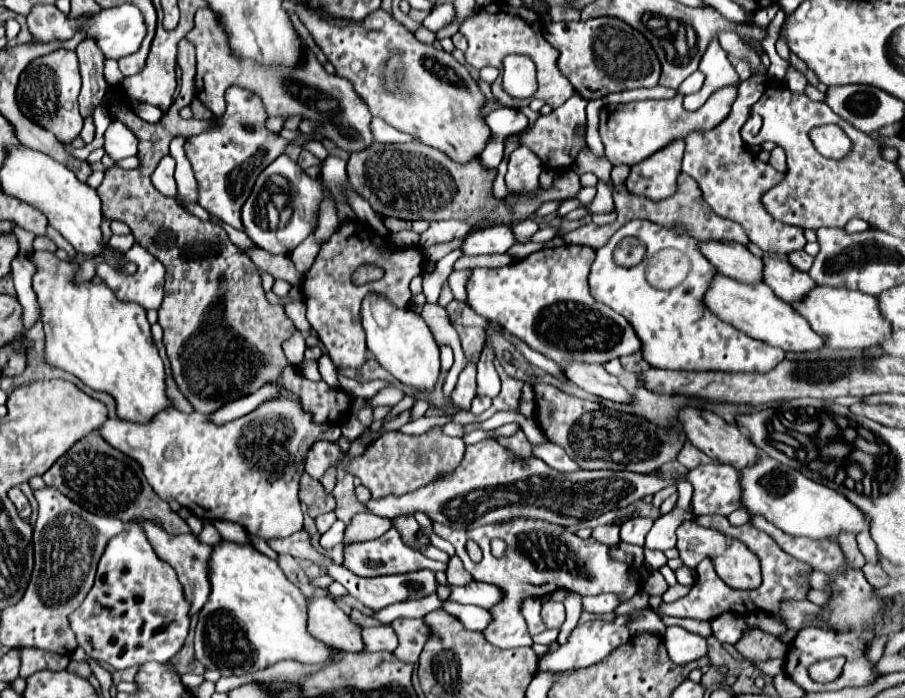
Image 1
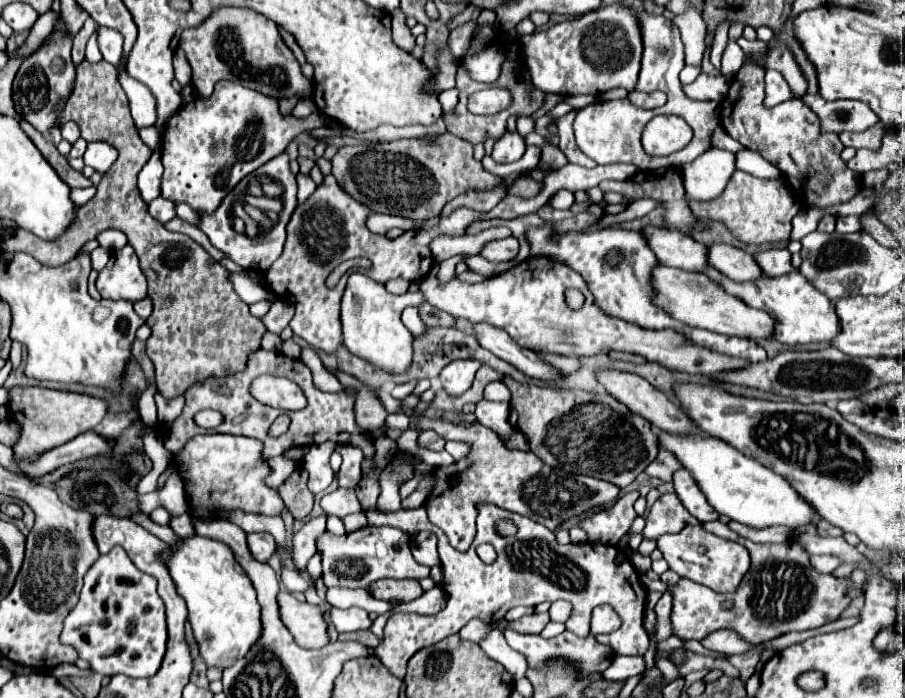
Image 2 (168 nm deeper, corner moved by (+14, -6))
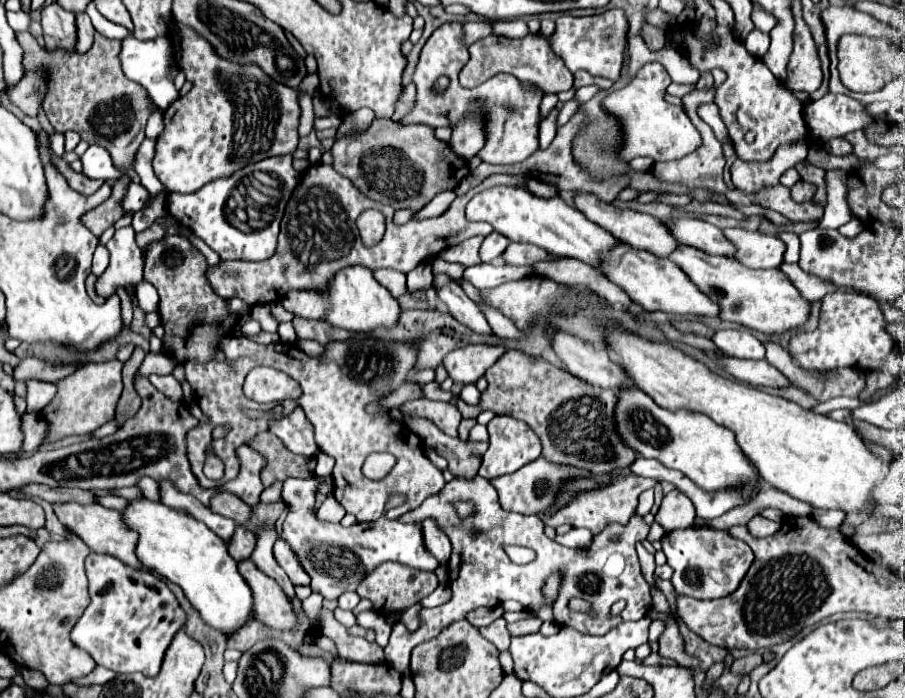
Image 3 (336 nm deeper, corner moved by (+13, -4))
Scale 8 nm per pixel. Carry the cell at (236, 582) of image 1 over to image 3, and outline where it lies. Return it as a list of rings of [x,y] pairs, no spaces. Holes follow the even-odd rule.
[[[150,499],[132,501],[124,511],[124,521],[140,535],[136,545],[138,559],[158,575],[180,585],[206,625],[230,637],[252,621],[252,589],[240,575],[238,563],[230,557],[228,545],[204,523]]]

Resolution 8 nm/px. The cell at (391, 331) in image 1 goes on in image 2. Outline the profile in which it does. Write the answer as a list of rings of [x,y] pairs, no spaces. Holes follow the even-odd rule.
[[[351,273],[343,299],[341,299],[341,325],[343,343],[347,349],[379,369],[389,373],[403,373],[413,359],[413,335],[401,323],[401,311],[407,306],[419,306],[424,302],[421,291],[391,295],[385,285],[369,279],[363,273]]]

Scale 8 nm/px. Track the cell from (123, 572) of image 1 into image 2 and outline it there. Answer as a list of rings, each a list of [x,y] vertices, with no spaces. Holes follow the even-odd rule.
[[[113,547],[107,555],[101,555],[85,575],[81,599],[65,619],[61,643],[71,645],[81,659],[89,661],[95,673],[107,677],[117,673],[123,673],[127,677],[153,677],[161,667],[167,643],[165,605],[157,593],[155,579],[147,573],[141,573],[121,547]]]

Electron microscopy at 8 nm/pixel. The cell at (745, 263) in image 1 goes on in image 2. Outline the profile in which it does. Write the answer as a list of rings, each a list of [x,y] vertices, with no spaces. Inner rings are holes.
[[[647,225],[641,229],[641,235],[645,235],[645,241],[649,241],[661,265],[679,267],[685,271],[701,271],[709,267],[705,245],[693,241],[689,235],[677,229]]]

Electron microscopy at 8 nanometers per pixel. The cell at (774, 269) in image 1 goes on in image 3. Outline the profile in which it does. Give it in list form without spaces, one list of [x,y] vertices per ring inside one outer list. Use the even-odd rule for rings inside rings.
[[[680,217],[672,223],[668,223],[668,227],[680,243],[698,247],[700,251],[706,251],[708,255],[722,255],[722,257],[736,255],[736,245],[722,233],[722,229],[718,229],[716,225],[710,225],[702,219]]]

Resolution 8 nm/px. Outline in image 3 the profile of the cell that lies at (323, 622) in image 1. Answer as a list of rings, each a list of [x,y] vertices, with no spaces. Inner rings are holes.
[[[252,561],[238,563],[238,569],[240,569],[240,575],[246,577],[254,593],[252,617],[256,621],[278,631],[292,631],[300,625],[300,619],[298,619],[298,613],[294,611],[292,601],[278,587],[278,583],[274,583],[274,579],[258,571]]]

